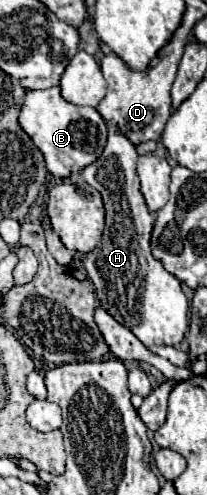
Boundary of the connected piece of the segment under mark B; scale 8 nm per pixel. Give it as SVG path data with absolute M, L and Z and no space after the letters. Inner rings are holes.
M59 87L45 91L27 91L23 109L19 113L19 125L45 155L47 171L59 179L65 179L71 173L95 163L107 143L107 125L103 117L99 117L99 111L93 107L77 107L73 103L67 103L61 97Z

